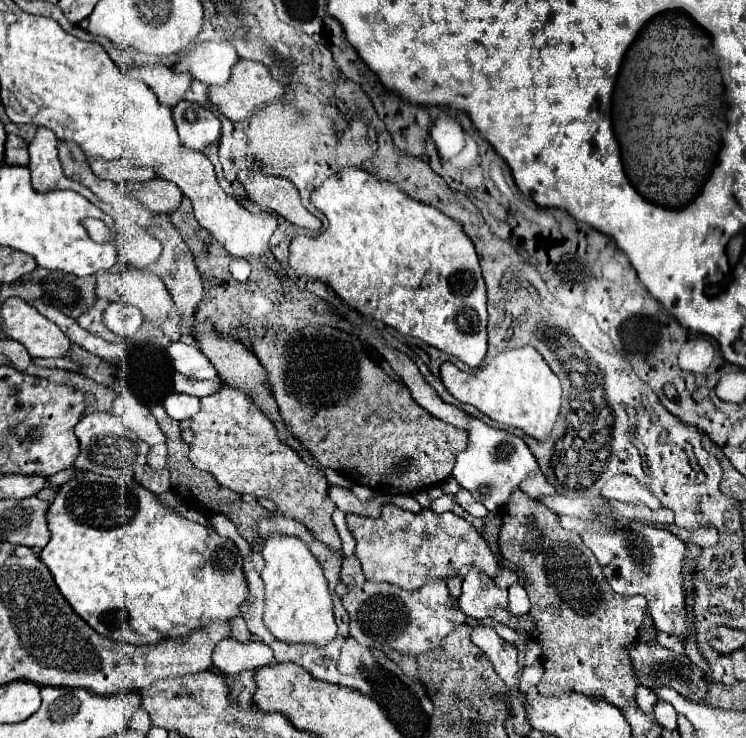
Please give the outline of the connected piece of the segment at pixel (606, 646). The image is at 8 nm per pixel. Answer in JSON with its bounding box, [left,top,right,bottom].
[499,488,647,708]

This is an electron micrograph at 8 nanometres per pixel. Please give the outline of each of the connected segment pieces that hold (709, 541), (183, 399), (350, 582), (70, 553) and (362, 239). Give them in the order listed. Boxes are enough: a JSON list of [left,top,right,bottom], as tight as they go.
[[667,524,717,548],[163,394,199,422],[341,556,365,586],[39,470,247,644],[289,168,487,368]]

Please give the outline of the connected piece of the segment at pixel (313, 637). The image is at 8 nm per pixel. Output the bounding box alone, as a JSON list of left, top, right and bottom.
[261,534,337,646]

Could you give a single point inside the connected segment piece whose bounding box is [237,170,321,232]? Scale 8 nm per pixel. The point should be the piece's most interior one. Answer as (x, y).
(273, 194)

